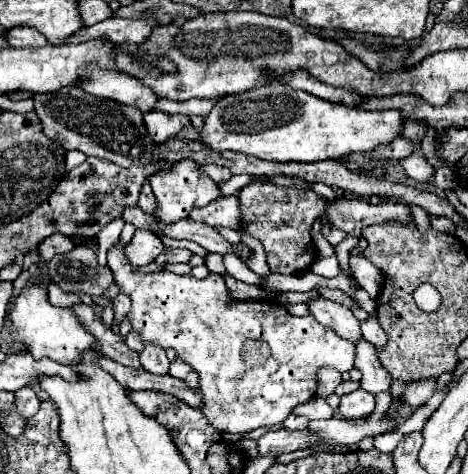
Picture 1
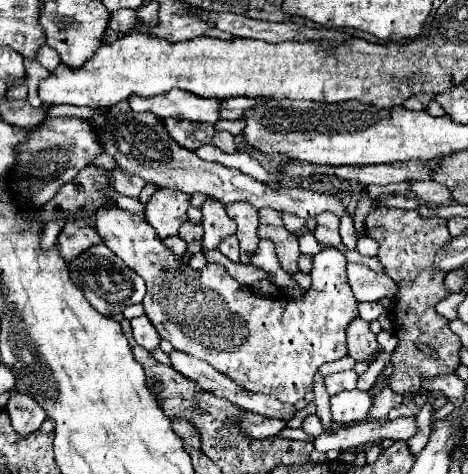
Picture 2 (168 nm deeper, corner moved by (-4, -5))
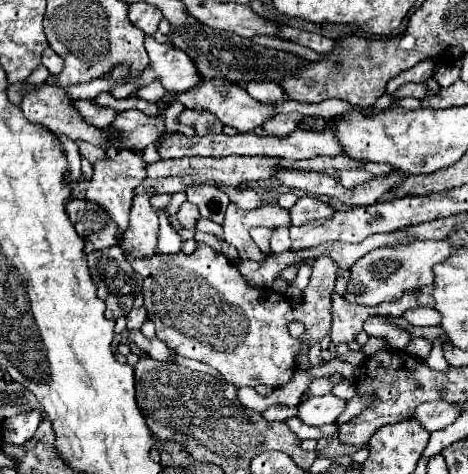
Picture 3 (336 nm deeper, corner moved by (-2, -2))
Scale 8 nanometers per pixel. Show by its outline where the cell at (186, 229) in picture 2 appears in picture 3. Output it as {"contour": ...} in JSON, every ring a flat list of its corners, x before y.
{"contour":[[184,201,182,207,180,207,180,211,178,211,178,221,180,221,186,229,194,229,194,223,196,223,198,217,200,217,198,207,192,205,190,201]]}

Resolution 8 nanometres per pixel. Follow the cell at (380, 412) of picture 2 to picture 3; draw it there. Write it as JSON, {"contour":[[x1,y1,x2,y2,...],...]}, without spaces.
{"contour":[[352,397,352,399,348,399,348,401,346,401,345,410,340,414,336,421,337,424,340,425,350,421,352,417,356,417,362,409,366,409,366,407,370,405,370,401,372,401,370,397]]}

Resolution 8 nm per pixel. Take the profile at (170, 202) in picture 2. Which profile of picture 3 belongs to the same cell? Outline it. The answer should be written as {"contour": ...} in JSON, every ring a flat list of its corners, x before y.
{"contour":[[154,193,136,195,130,211,130,227,122,235,122,251,126,255,154,255,156,253,156,233,158,233,158,213,150,207,150,197]]}

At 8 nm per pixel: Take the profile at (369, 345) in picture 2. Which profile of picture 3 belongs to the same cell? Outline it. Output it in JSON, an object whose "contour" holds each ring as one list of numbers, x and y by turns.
{"contour":[[336,293,330,297,332,305,330,305,330,313,332,313,332,343,350,343,356,339,356,335,362,331,362,323,374,315,374,309,370,307,360,307,360,305,352,305,346,303,342,299,342,295]]}

